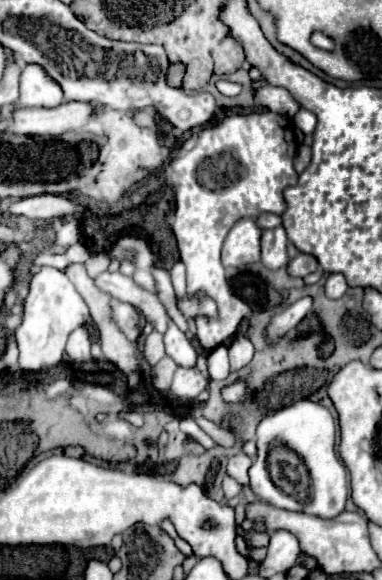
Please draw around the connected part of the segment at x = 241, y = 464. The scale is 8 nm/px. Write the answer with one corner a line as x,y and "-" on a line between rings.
238,453
238,455
230,457
230,461
228,461
228,475
234,481
238,481
240,485
246,485
250,463
252,463
252,459
246,453

